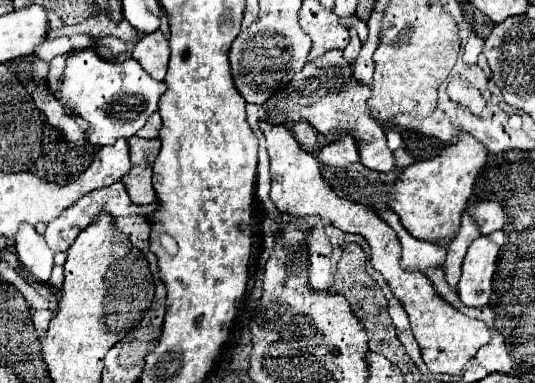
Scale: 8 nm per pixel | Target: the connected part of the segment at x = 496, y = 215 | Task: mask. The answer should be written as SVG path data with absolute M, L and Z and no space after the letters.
M479 202L471 206L475 220L481 226L481 234L489 234L501 230L505 224L505 212L497 202Z

